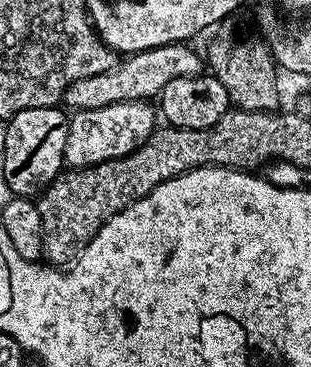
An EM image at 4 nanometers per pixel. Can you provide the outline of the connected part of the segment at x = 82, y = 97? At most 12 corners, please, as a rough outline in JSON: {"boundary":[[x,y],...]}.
{"boundary":[[186,42],[127,55],[80,78],[61,103],[74,112],[161,97],[172,78],[203,71]]}

